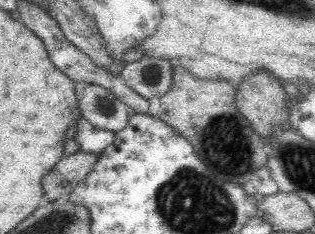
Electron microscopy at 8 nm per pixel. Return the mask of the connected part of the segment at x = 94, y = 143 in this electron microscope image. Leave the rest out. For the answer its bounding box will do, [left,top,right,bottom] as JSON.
[74,114,114,154]

